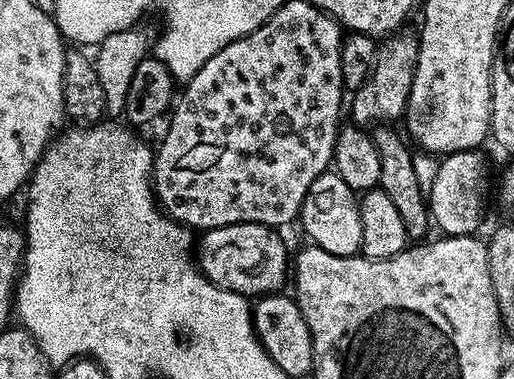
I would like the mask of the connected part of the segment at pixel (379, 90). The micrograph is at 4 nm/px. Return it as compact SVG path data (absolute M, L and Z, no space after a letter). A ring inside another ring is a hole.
M408 27L401 28L399 31L383 38L383 40L379 42L378 48L376 50L376 62L374 63L374 67L372 68L372 74L365 79L360 89L355 90L355 92L351 94L350 97L350 105L352 101L352 117L350 117L351 124L357 127L384 127L387 126L389 123L396 123L392 121L399 122L401 118L403 118L405 111L407 111L408 109L408 96L410 95L410 87L414 83L414 67L418 63L419 50L420 50L420 38L419 36L417 36L415 32L413 32L413 30L411 33L411 31L408 30Z

